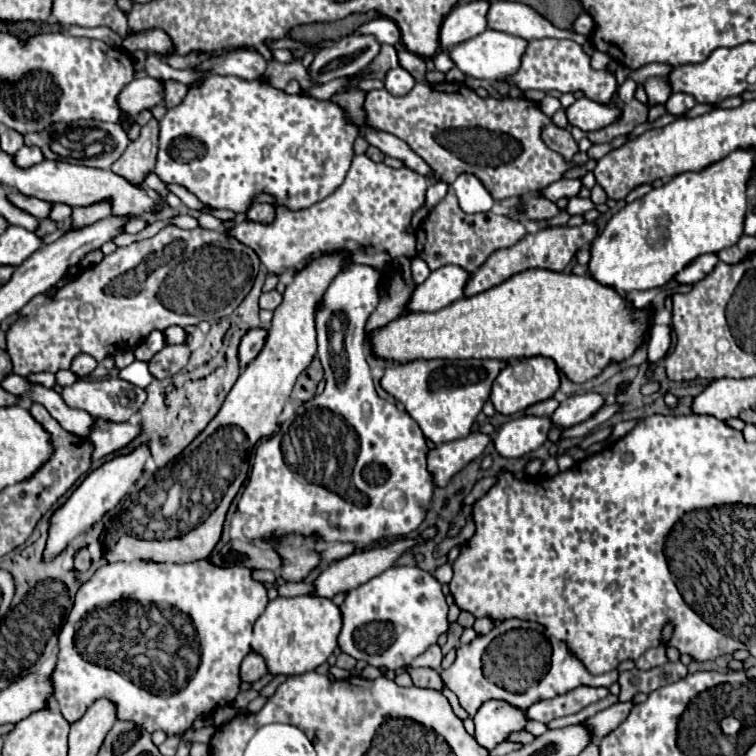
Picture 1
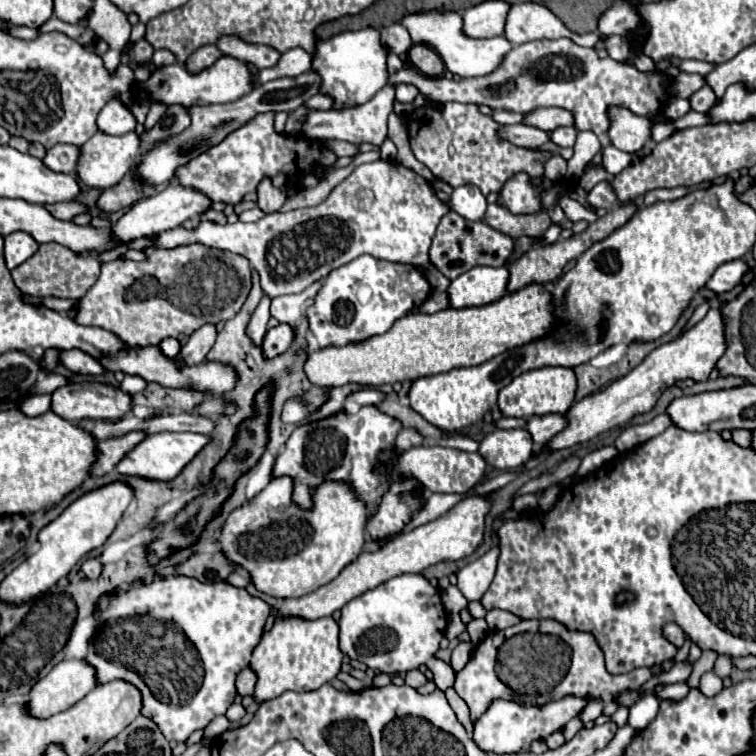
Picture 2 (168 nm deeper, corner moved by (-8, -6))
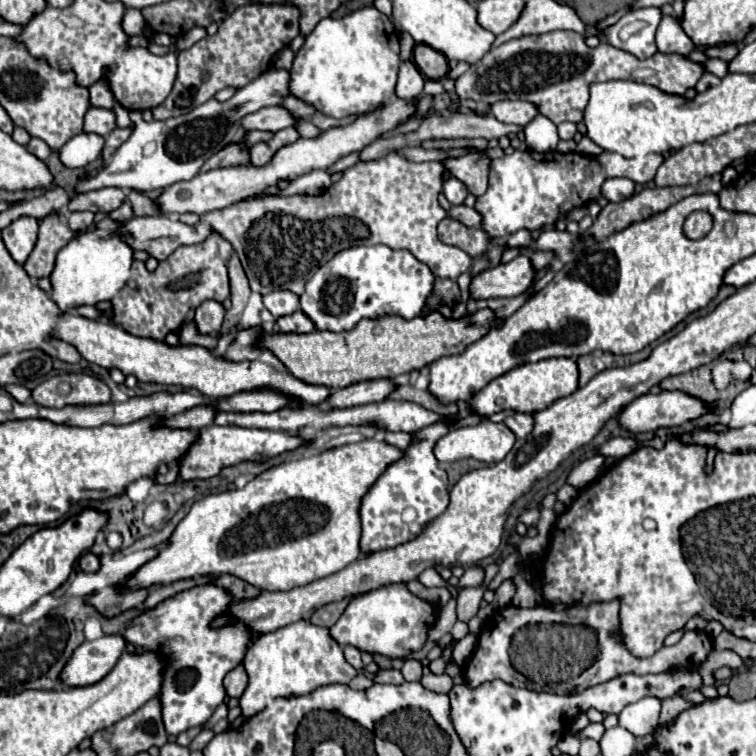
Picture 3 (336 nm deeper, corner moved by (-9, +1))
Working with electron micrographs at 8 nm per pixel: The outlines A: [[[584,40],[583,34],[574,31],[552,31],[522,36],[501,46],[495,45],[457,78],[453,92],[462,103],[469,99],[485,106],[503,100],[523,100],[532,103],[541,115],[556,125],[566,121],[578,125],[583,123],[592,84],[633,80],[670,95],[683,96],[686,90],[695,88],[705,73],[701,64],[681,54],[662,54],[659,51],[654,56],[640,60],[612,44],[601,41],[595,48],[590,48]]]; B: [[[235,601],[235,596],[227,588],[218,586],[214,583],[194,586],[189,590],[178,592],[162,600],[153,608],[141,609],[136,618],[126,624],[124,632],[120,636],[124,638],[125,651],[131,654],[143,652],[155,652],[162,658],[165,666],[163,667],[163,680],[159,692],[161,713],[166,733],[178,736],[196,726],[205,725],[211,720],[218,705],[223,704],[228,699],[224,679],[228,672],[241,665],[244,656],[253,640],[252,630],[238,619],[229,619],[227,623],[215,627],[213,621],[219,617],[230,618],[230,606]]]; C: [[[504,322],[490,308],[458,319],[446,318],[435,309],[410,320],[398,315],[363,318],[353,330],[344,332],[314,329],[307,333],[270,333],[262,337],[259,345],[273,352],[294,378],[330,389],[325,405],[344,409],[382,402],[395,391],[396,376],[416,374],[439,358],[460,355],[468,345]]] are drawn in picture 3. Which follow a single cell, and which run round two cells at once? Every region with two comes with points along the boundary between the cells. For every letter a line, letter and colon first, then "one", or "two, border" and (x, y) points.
A: one
B: one
C: two, border (393, 381), (386, 378), (367, 379), (350, 383), (344, 387), (330, 389)

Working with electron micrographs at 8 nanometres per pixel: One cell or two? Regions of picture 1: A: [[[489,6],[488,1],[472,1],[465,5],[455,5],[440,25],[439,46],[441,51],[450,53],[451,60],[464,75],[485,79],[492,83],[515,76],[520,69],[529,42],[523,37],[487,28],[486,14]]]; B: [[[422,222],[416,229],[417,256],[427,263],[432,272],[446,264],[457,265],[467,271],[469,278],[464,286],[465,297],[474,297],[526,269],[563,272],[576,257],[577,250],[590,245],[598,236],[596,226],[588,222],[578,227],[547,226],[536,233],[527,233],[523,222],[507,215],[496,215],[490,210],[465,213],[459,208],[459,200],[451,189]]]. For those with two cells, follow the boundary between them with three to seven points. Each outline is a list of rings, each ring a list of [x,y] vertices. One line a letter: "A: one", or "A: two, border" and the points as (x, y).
A: two, border (487, 28), (457, 44), (450, 52)
B: two, border (526, 232), (510, 246), (497, 248), (469, 274)

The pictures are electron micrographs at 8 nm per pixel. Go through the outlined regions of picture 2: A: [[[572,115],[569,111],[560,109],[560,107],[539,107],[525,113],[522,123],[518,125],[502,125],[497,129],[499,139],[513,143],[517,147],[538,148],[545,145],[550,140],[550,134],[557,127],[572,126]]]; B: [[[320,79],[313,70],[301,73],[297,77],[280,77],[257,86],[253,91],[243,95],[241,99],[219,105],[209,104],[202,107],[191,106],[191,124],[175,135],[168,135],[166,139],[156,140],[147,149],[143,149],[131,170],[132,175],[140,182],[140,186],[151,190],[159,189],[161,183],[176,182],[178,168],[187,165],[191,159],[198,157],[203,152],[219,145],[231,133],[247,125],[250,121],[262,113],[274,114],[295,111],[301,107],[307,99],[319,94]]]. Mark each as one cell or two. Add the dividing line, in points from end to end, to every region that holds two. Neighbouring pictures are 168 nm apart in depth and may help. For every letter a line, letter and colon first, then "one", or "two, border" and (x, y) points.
A: two, border (521, 123), (534, 126), (549, 134)
B: one

